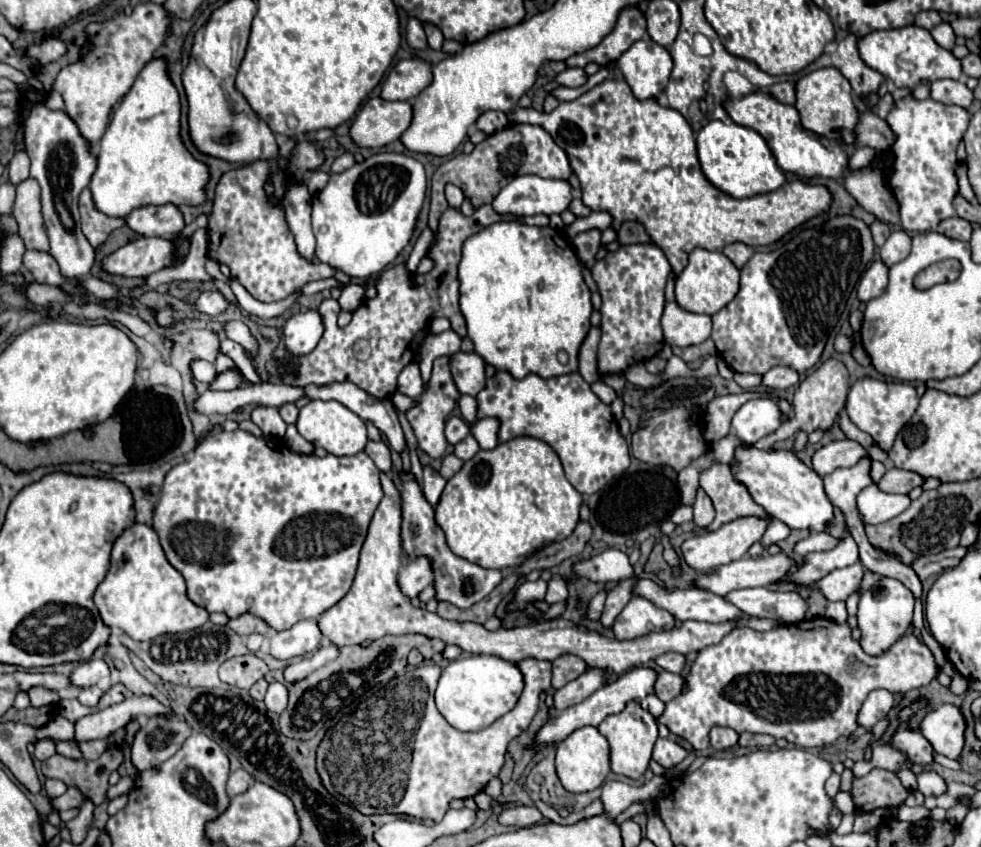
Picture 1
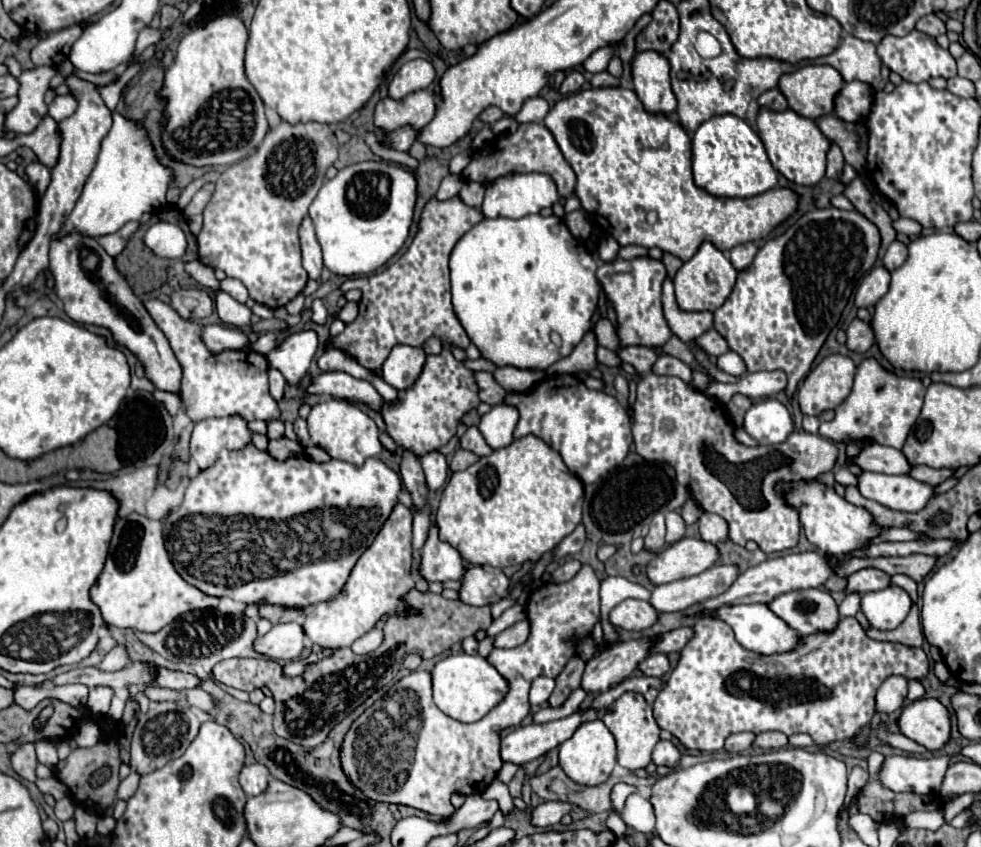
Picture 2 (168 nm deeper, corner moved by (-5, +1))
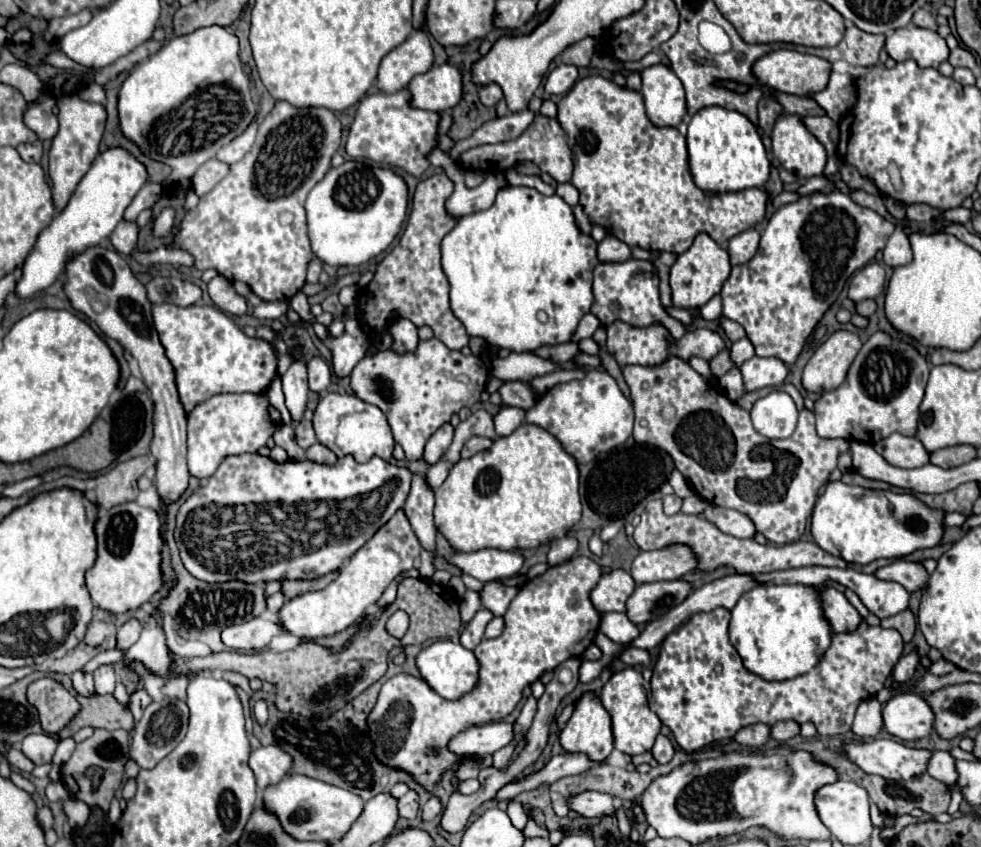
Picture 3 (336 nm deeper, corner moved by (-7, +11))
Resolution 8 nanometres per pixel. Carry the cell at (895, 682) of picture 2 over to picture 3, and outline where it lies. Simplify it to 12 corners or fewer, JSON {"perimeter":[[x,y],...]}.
{"perimeter":[[917,648],[901,656],[893,668],[897,682],[911,680],[919,654]]}

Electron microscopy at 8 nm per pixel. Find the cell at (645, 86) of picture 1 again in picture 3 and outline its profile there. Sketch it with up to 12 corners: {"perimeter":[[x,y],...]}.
{"perimeter":[[663,64],[641,72],[647,116],[677,128],[687,114],[681,80]]}

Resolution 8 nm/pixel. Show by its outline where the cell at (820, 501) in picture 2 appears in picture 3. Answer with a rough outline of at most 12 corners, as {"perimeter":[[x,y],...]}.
{"perimeter":[[847,486],[817,498],[811,534],[847,564],[935,548],[945,510]]}

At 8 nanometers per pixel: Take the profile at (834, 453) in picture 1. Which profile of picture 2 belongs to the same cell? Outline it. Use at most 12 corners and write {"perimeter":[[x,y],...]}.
{"perimeter":[[867,444],[853,462],[867,472],[907,474],[901,450]]}

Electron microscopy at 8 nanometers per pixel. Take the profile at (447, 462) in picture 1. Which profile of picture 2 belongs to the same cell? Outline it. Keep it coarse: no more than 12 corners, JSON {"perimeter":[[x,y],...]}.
{"perimeter":[[461,448],[453,454],[449,468],[465,470],[479,460],[469,450]]}

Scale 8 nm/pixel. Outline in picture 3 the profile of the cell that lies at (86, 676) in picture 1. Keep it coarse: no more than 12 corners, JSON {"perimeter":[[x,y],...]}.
{"perimeter":[[127,620],[117,632],[117,648],[129,648],[139,640],[141,622]]}

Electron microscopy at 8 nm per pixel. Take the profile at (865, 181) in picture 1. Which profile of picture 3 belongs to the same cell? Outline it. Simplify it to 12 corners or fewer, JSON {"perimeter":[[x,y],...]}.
{"perimeter":[[803,116],[801,122],[835,156],[839,126],[829,116]]}

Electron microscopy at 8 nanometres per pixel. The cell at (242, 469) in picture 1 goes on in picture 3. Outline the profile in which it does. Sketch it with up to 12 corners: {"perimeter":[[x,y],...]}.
{"perimeter":[[229,456],[179,508],[203,582],[339,570],[407,468]]}

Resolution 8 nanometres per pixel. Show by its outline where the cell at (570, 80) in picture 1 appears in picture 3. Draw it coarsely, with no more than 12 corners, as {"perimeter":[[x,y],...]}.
{"perimeter":[[561,64],[549,72],[543,90],[567,94],[577,82],[577,66]]}

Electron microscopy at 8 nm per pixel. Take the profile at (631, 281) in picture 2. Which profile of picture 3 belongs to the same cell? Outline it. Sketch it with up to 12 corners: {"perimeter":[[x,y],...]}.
{"perimeter":[[653,262],[597,264],[591,314],[647,326],[663,316],[687,330],[661,306]]}

